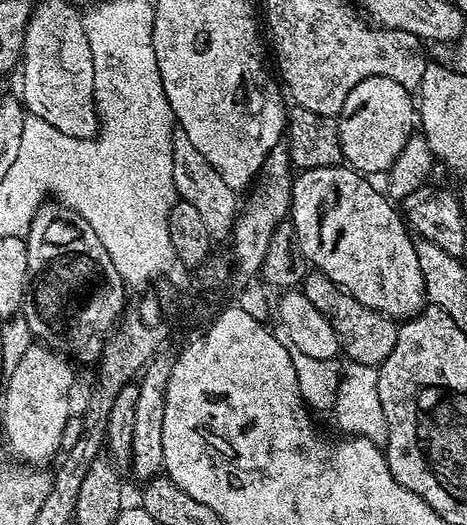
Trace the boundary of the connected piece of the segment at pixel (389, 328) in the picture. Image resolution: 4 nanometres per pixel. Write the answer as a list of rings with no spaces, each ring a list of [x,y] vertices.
[[[315,269],[309,270],[305,275],[302,290],[306,301],[310,301],[310,305],[314,305],[314,309],[318,309],[318,313],[322,313],[322,317],[326,317],[330,325],[334,325],[334,333],[338,333],[340,349],[343,358],[346,357],[345,360],[379,367],[382,361],[386,361],[386,357],[390,357],[396,340],[397,324],[388,316],[362,305],[362,301],[358,301],[353,295],[332,283],[330,277]]]

